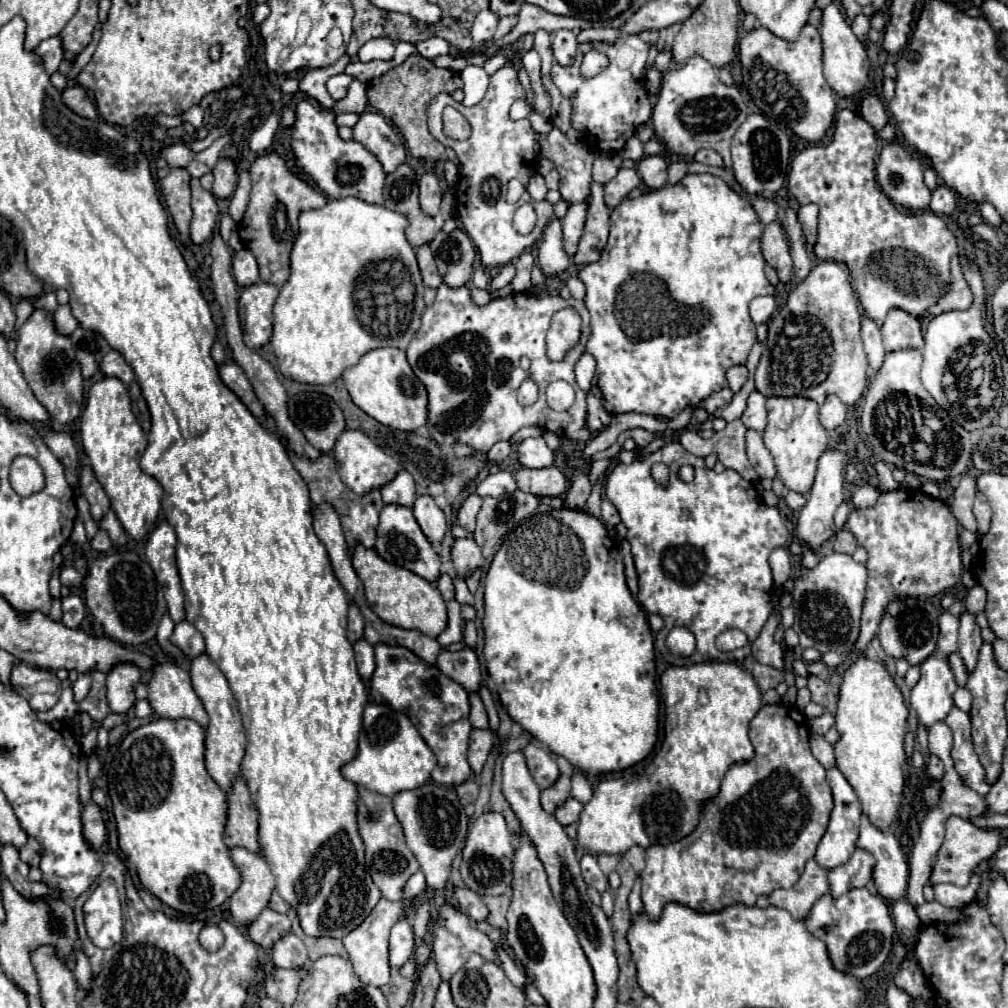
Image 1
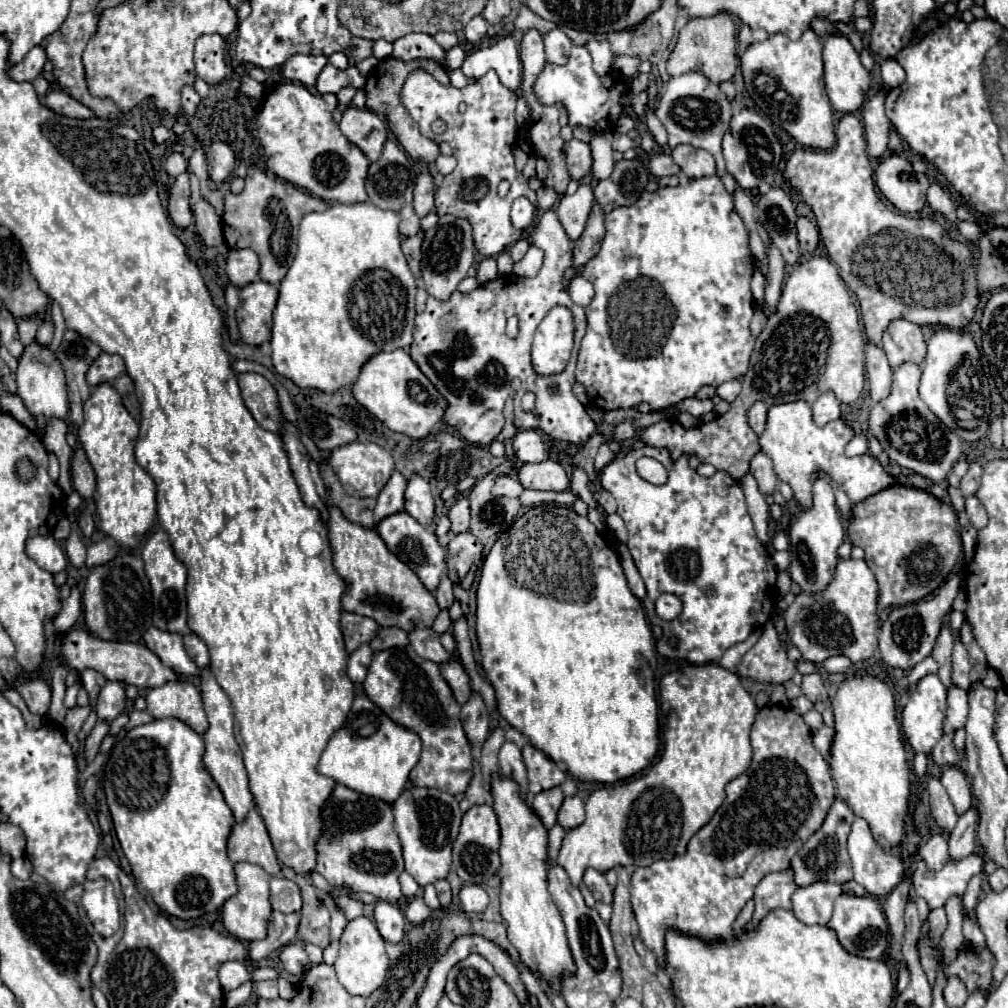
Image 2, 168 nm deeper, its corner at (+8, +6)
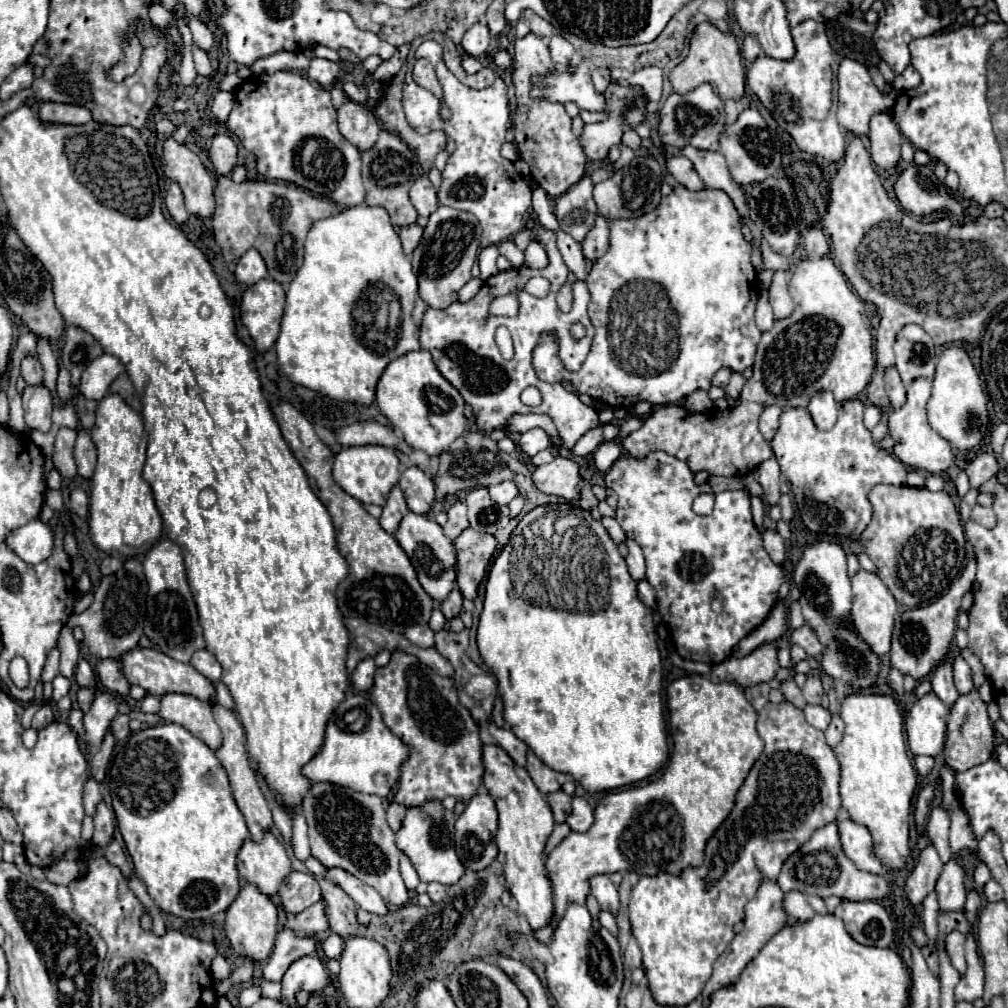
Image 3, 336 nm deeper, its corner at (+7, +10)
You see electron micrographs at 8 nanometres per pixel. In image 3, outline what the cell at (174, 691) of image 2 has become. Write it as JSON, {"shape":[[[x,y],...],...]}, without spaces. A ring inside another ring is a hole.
{"shape":[[[168,692],[160,698],[160,712],[158,716],[164,722],[174,722],[190,730],[196,738],[204,740],[212,750],[222,744],[220,728],[214,722],[212,706],[188,694]]]}

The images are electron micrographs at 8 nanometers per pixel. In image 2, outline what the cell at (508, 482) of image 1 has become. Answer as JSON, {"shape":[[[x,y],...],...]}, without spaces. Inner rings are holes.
{"shape":[[[501,476],[501,478],[497,478],[497,482],[495,482],[495,486],[493,486],[493,496],[507,496],[507,498],[519,498],[521,496],[521,492],[523,492],[525,488],[521,486],[521,482],[519,480],[513,480],[511,476]]]}

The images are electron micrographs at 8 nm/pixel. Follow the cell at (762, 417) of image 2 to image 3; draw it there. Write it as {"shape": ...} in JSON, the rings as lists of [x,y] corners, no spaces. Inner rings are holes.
{"shape":[[[766,406],[766,410],[760,414],[760,432],[766,440],[772,440],[778,430],[778,416],[782,410],[778,406]]]}

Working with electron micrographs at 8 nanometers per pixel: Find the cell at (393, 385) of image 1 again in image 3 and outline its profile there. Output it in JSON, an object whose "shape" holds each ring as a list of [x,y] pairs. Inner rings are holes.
{"shape":[[[416,350],[390,362],[378,380],[374,402],[388,422],[402,430],[404,440],[412,448],[424,450],[430,456],[446,452],[450,444],[466,432],[466,404],[458,390],[442,378],[426,350]]]}

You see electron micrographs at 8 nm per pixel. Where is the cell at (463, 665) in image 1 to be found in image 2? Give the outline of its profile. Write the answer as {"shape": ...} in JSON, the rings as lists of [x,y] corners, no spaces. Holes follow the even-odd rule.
{"shape":[[[419,628],[409,632],[409,644],[411,648],[425,660],[431,660],[435,664],[451,660],[447,650],[439,642],[439,634],[435,634],[431,628]]]}

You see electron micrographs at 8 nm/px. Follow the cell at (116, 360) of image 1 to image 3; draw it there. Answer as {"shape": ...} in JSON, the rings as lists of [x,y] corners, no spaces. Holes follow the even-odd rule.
{"shape":[[[102,354],[94,362],[90,362],[90,366],[86,366],[78,390],[86,398],[102,400],[108,394],[108,388],[110,388],[112,380],[116,376],[120,376],[122,372],[124,372],[124,366],[116,356]]]}

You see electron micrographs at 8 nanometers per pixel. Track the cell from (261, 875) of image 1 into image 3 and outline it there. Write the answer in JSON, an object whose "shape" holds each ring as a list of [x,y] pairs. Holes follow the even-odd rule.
{"shape":[[[246,882],[240,890],[240,894],[236,896],[236,900],[230,904],[230,908],[226,910],[226,920],[224,920],[224,932],[234,948],[234,952],[238,952],[240,956],[252,956],[254,960],[264,960],[270,956],[272,948],[274,948],[274,940],[278,934],[278,912],[276,912],[276,904],[272,902],[272,898],[266,898],[266,894],[262,894],[258,890],[258,886]]]}

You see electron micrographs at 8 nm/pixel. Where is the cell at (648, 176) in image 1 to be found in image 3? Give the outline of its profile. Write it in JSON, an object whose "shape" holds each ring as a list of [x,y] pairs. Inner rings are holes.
{"shape":[[[672,156],[666,160],[666,168],[668,172],[688,190],[702,190],[704,182],[698,178],[696,170],[692,172],[692,162],[684,156]]]}

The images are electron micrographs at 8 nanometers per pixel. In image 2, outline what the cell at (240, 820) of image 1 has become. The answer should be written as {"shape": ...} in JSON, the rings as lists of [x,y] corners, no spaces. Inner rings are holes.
{"shape":[[[255,810],[249,812],[245,824],[235,824],[235,826],[233,826],[233,832],[231,832],[231,836],[229,836],[229,846],[227,846],[227,850],[229,850],[231,862],[257,864],[257,866],[261,866],[269,876],[281,874],[281,866],[279,866],[279,860],[275,858],[275,850],[273,850],[269,832],[267,832],[267,828],[265,828],[265,822],[263,822],[263,818],[259,816],[259,812],[255,812]]]}

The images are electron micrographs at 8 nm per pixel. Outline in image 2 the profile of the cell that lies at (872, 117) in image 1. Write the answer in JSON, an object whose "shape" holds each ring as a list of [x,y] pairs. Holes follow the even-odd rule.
{"shape":[[[885,94],[873,96],[869,102],[863,106],[863,124],[865,124],[865,136],[867,136],[867,154],[871,158],[883,158],[887,154],[887,144],[889,144],[889,120],[883,110]]]}

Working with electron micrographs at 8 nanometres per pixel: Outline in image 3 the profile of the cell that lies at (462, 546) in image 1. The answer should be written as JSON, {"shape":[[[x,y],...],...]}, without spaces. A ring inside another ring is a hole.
{"shape":[[[466,528],[454,540],[454,546],[456,546],[456,558],[458,558],[456,584],[464,598],[474,600],[478,584],[484,578],[490,558],[496,550],[496,538],[490,534],[482,534],[472,528]]]}

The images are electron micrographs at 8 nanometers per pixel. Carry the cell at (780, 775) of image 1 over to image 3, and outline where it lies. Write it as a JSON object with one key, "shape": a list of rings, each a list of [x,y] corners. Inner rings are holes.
{"shape":[[[780,702],[780,704],[766,704],[760,712],[758,712],[758,734],[760,738],[764,740],[764,750],[760,754],[760,758],[754,762],[752,770],[748,772],[744,784],[740,786],[738,794],[736,794],[736,802],[734,802],[734,808],[732,812],[728,814],[728,818],[718,826],[718,830],[714,832],[714,836],[708,840],[706,844],[706,854],[704,854],[704,862],[702,866],[698,868],[686,868],[682,870],[680,876],[674,876],[670,872],[658,872],[656,876],[642,876],[638,880],[638,884],[632,888],[632,894],[630,894],[630,924],[632,924],[632,934],[642,950],[642,964],[646,968],[646,976],[648,976],[648,982],[650,982],[650,990],[652,990],[652,996],[656,998],[656,1002],[660,1004],[674,1004],[674,1006],[686,1006],[690,1004],[704,988],[706,980],[710,978],[712,974],[712,966],[716,962],[716,958],[722,954],[722,950],[726,950],[726,946],[732,942],[734,938],[734,924],[740,922],[744,918],[744,906],[746,902],[750,902],[758,890],[758,886],[762,884],[762,880],[776,880],[778,874],[780,874],[780,868],[782,864],[786,862],[786,858],[796,852],[804,842],[808,842],[808,838],[812,836],[814,830],[834,822],[838,818],[838,810],[840,810],[840,794],[838,794],[838,782],[840,782],[840,766],[838,766],[838,760],[832,752],[832,748],[826,744],[824,740],[824,732],[822,730],[816,730],[814,726],[810,726],[806,720],[804,720],[804,714],[800,708],[796,708],[794,704],[790,702]]]}

